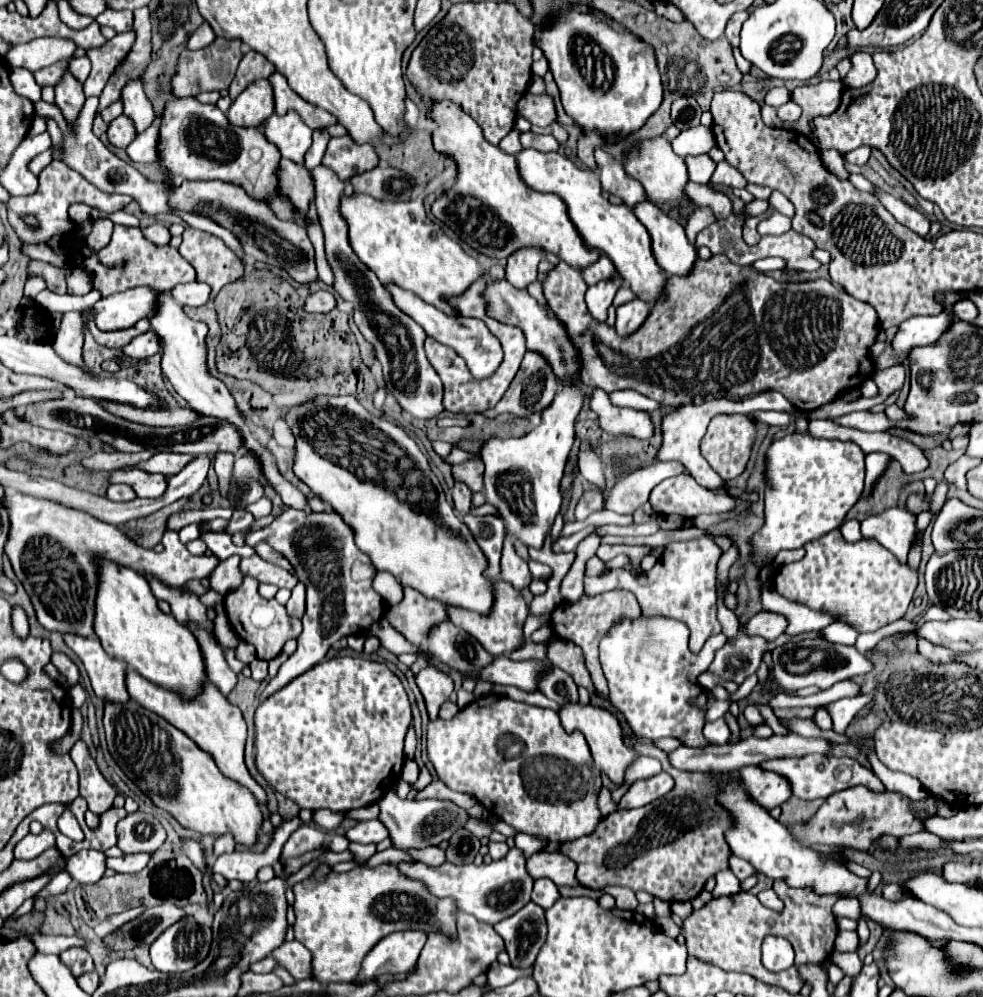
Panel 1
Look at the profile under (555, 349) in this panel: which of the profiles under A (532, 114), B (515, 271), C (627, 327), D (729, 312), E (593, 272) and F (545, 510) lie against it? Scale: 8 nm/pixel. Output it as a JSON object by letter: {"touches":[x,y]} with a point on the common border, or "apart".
{"A":"apart","B":{"touches":[513,285]},"C":"apart","D":{"touches":[566,331]},"E":"apart","F":{"touches":[574,362]}}

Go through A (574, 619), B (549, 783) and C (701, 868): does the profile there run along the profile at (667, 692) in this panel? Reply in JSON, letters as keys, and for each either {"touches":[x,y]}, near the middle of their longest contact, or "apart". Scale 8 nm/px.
{"A":{"touches":[598,650]},"B":"apart","C":{"touches":[627,721]}}

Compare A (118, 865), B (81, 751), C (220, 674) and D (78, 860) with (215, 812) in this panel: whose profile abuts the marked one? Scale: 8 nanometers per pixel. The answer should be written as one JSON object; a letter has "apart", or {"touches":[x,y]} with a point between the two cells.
{"A":"apart","B":"apart","C":"apart","D":"apart"}

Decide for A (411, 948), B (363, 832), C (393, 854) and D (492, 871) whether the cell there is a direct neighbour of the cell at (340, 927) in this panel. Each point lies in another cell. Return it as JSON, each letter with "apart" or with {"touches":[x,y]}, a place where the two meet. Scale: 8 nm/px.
{"A":{"touches":[381,939]},"B":"apart","C":{"touches":[376,865]},"D":{"touches":[426,888]}}

